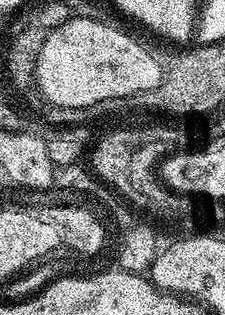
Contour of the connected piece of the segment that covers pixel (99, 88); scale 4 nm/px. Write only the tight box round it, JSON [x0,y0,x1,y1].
[35,17,157,107]

